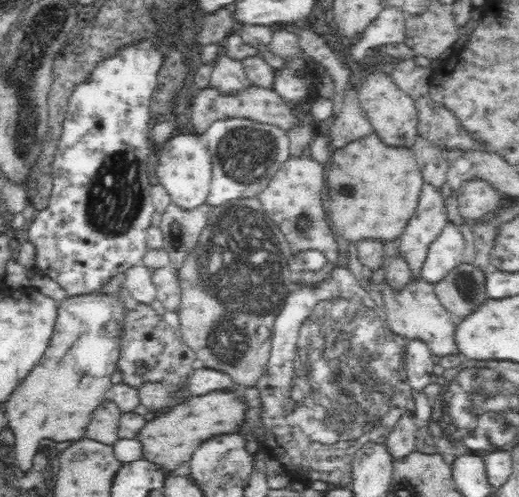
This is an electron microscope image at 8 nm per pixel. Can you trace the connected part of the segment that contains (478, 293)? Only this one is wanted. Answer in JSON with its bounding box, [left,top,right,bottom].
[434,263,489,319]

